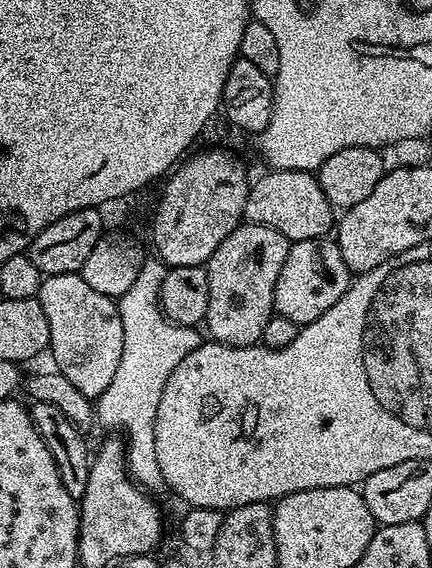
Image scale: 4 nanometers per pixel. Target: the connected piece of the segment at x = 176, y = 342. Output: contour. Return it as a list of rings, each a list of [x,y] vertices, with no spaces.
[[[148,258],[130,290],[118,299],[122,318],[122,362],[118,362],[114,382],[94,400],[95,419],[122,437],[128,470],[133,480],[148,492],[161,491],[164,485],[158,458],[154,458],[154,418],[158,418],[162,390],[166,390],[166,382],[170,374],[174,374],[178,362],[202,342],[195,327],[176,324],[164,317],[160,309],[160,291],[165,271],[159,259]]]

